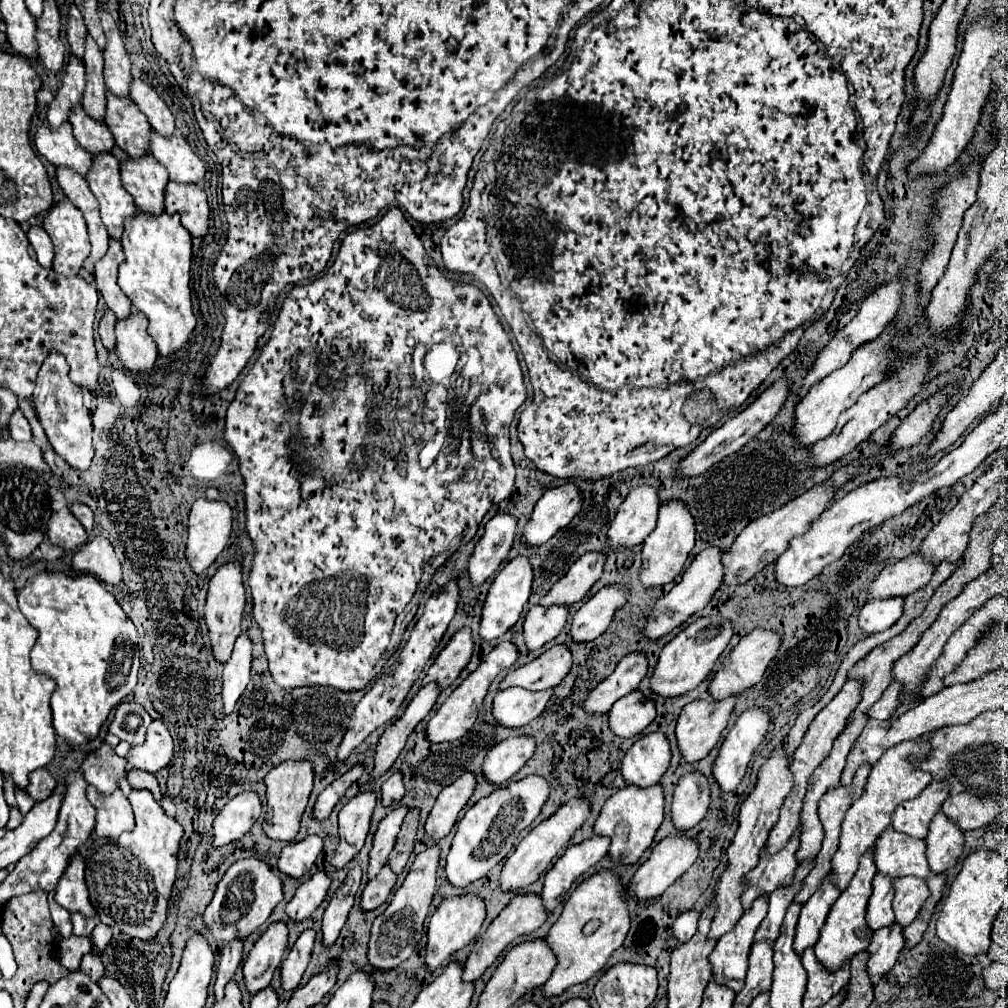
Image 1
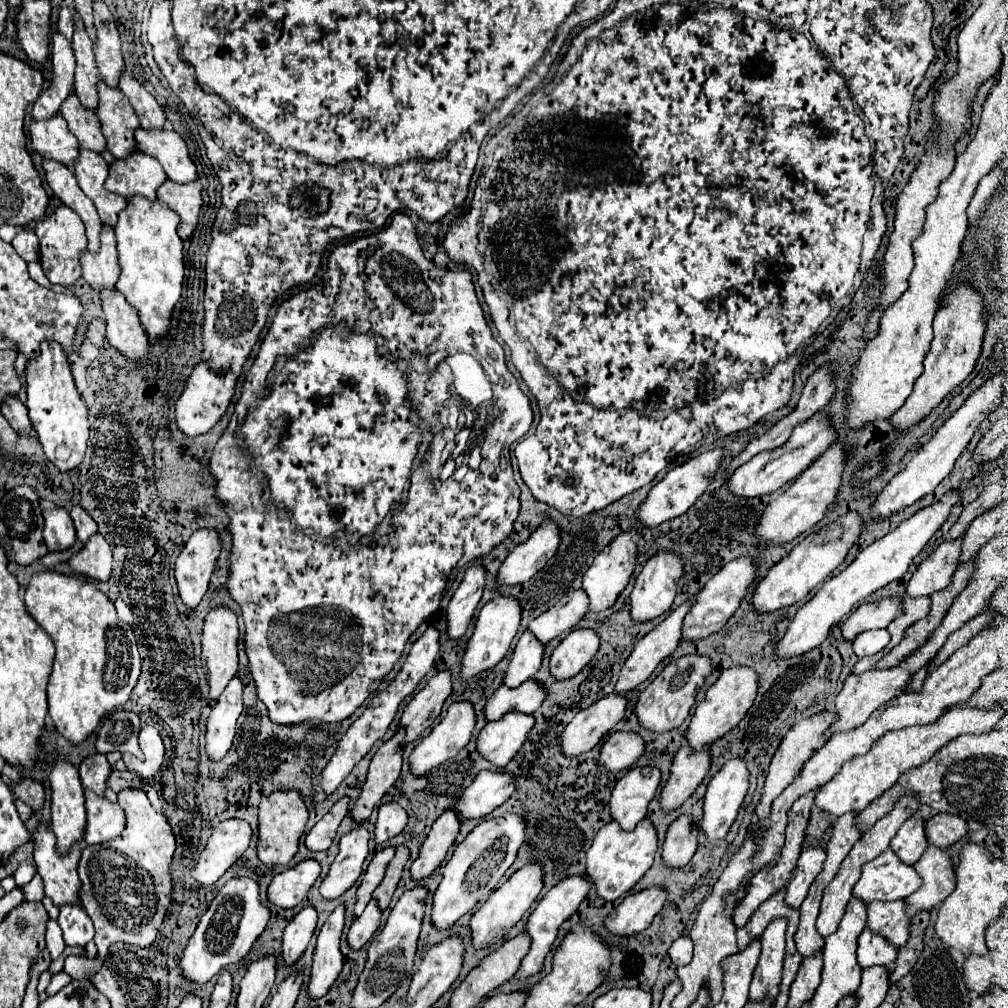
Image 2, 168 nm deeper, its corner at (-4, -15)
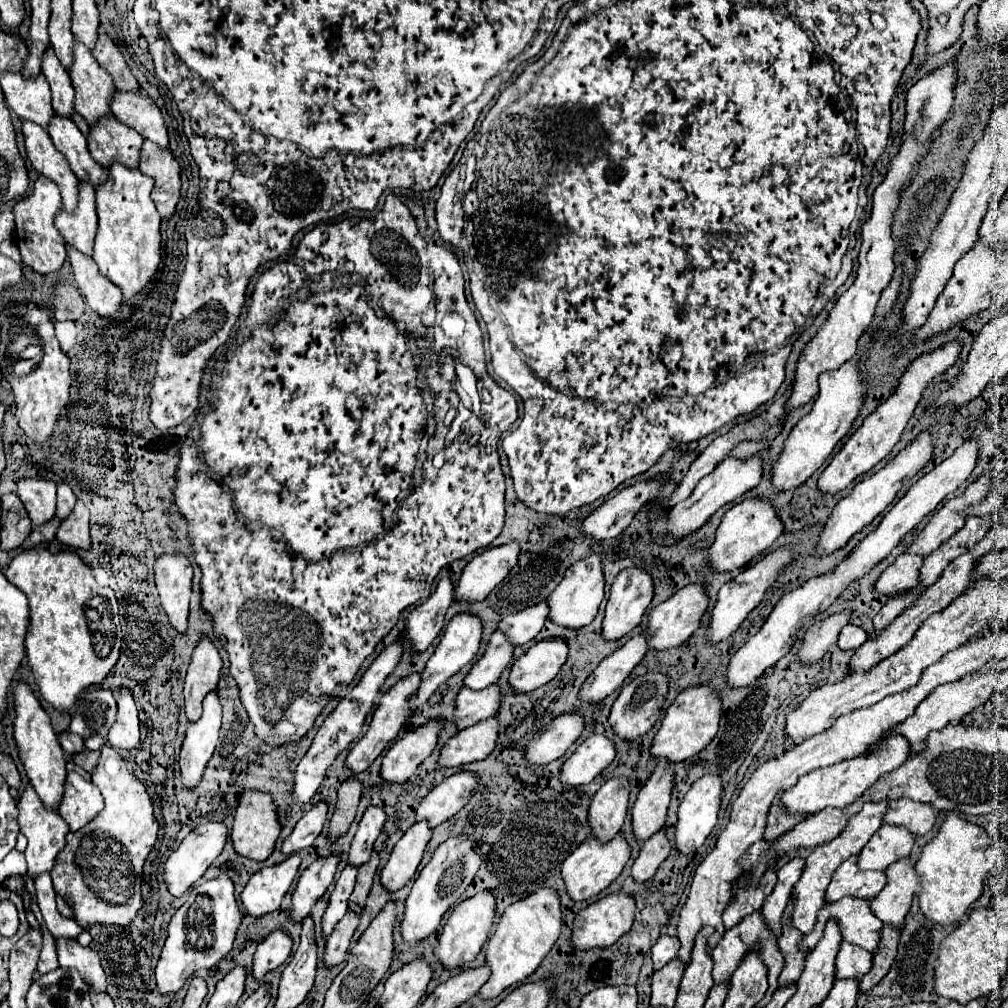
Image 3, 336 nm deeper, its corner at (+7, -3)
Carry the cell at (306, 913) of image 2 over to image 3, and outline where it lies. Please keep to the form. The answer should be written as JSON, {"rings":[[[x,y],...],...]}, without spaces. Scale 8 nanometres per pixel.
{"rings":[[[283,930],[271,932],[259,946],[253,956],[253,968],[251,974],[257,982],[265,978],[265,974],[277,970],[291,954],[291,938]]]}

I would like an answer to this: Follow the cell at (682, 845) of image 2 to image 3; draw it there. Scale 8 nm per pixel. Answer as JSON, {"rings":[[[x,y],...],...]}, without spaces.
{"rings":[[[657,832],[657,836],[651,836],[649,840],[645,840],[645,844],[641,846],[639,856],[633,862],[631,868],[631,876],[635,882],[645,884],[653,878],[653,874],[657,872],[659,864],[669,856],[671,852],[671,842],[667,840],[665,832]]]}

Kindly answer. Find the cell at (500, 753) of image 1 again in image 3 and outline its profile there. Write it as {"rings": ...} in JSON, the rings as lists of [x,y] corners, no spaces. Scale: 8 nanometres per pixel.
{"rings":[[[457,772],[435,786],[417,808],[417,822],[427,820],[429,828],[453,818],[467,802],[471,792],[477,788],[477,776],[471,772]]]}

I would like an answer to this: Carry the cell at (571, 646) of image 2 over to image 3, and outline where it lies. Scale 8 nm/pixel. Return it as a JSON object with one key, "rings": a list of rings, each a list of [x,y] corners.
{"rings":[[[559,638],[541,640],[531,646],[509,672],[509,686],[515,694],[527,694],[555,678],[567,658],[567,644]]]}

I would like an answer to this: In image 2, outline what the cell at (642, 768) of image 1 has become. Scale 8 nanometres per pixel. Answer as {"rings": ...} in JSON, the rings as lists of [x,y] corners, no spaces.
{"rings":[[[656,766],[628,770],[612,790],[610,812],[624,830],[632,830],[644,816],[660,788],[662,772]]]}

